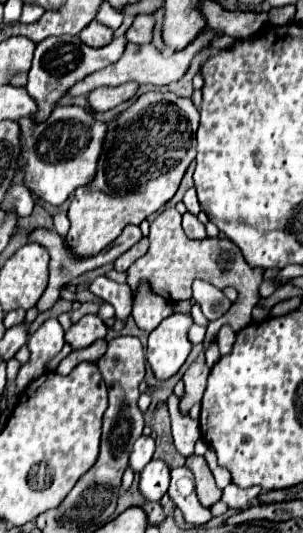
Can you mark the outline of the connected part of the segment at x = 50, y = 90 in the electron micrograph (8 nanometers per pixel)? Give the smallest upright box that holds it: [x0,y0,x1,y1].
[26,35,126,121]

